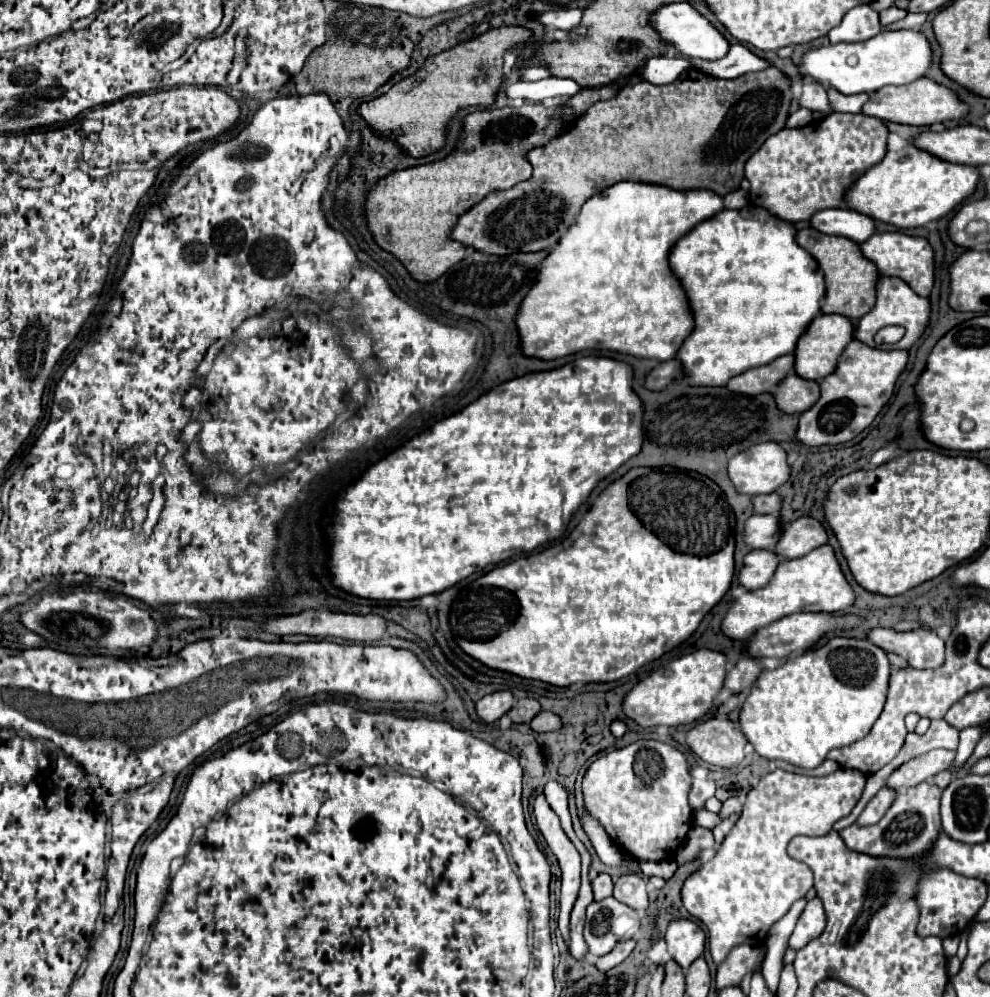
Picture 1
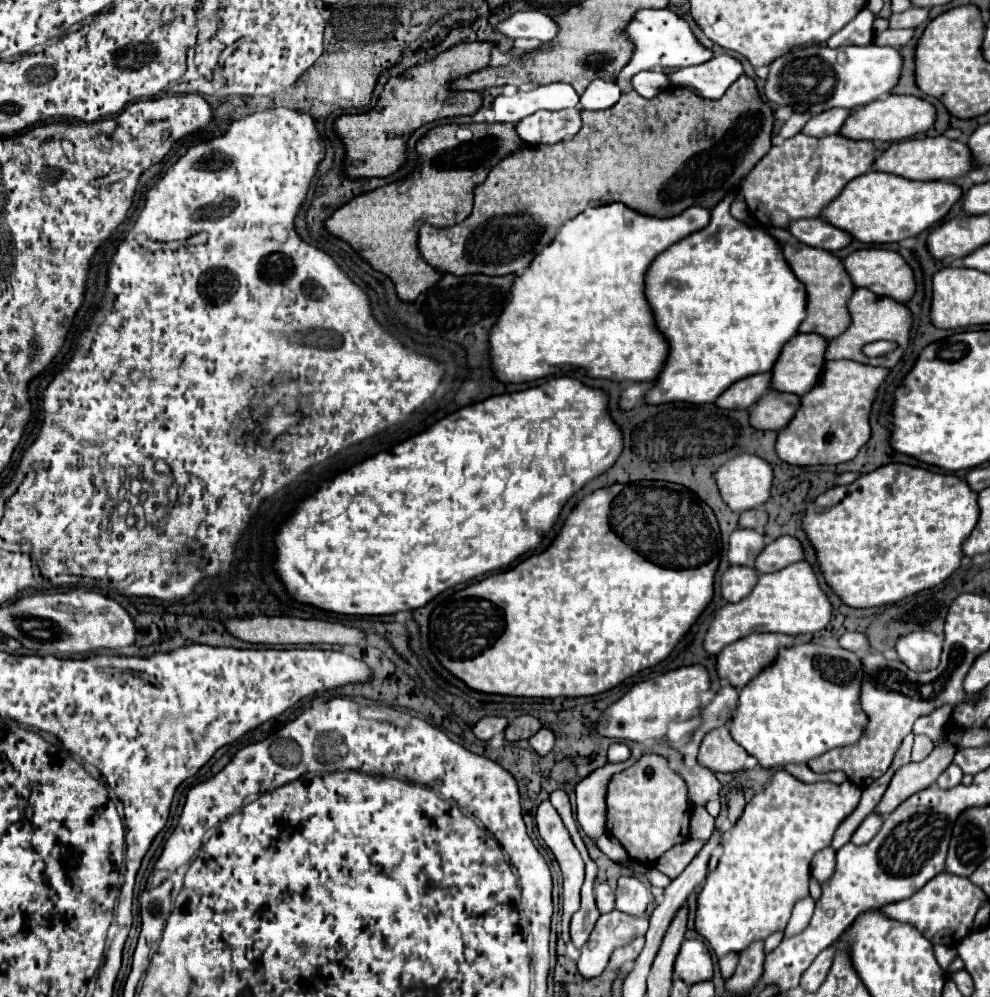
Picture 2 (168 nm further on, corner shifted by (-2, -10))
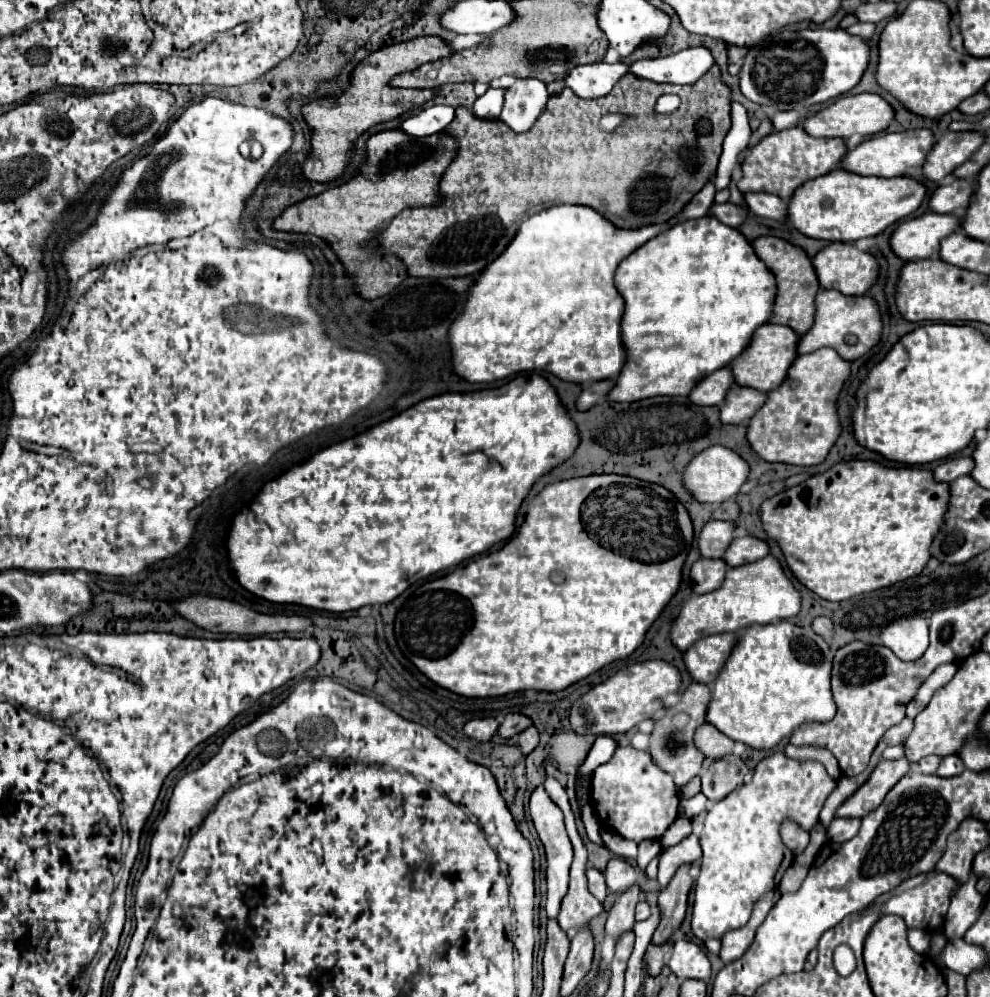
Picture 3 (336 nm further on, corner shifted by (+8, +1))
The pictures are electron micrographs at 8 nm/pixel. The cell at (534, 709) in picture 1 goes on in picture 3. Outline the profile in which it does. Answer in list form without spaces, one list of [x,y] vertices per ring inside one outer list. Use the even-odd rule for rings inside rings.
[[[509,713],[509,715],[503,719],[503,723],[501,723],[501,727],[499,727],[497,733],[499,733],[499,737],[509,739],[509,737],[521,733],[523,729],[527,729],[529,725],[531,725],[531,719],[529,719],[529,717],[521,715],[521,713]]]

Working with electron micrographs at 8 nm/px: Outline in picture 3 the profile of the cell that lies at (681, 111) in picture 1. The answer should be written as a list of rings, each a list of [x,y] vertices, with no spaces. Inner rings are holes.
[[[713,65],[713,69],[693,85],[653,83],[627,73],[613,91],[601,99],[581,99],[571,89],[563,89],[557,97],[549,97],[545,113],[541,113],[537,125],[525,133],[513,133],[499,119],[485,121],[471,109],[457,107],[453,125],[449,125],[445,133],[457,139],[459,151],[441,177],[441,201],[435,207],[401,211],[377,239],[367,241],[365,245],[377,253],[399,257],[411,277],[475,277],[511,243],[519,225],[527,217],[553,205],[589,205],[619,229],[641,229],[645,225],[667,223],[685,209],[693,195],[699,193],[717,171],[721,145],[731,127],[729,111],[729,87],[721,81],[717,65]],[[663,93],[675,93],[681,97],[677,111],[669,115],[655,111],[655,103]],[[607,113],[621,113],[625,117],[625,121],[609,135],[599,129],[599,119]],[[699,119],[711,123],[711,133],[697,133]]]

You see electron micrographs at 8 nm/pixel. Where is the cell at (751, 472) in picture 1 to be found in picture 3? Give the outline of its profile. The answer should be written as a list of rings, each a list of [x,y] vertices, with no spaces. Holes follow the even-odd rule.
[[[713,445],[701,451],[697,457],[693,457],[693,461],[689,461],[683,473],[683,487],[699,503],[723,503],[739,493],[741,485],[747,481],[747,475],[749,475],[749,465],[735,451],[723,445]]]

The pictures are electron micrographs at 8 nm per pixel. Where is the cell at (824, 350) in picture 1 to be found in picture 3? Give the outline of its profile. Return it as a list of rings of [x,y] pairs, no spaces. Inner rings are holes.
[[[765,323],[761,327],[755,329],[749,347],[745,347],[745,351],[741,351],[739,357],[735,357],[729,367],[733,369],[733,377],[737,377],[735,385],[741,387],[753,387],[757,391],[769,393],[773,389],[777,389],[783,381],[783,377],[787,377],[787,369],[791,367],[793,359],[797,357],[797,333],[785,325],[773,325],[773,323]]]

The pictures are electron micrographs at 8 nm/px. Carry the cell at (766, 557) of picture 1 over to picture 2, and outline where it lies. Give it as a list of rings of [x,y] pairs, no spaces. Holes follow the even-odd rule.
[[[731,566],[721,578],[721,596],[727,602],[739,602],[747,598],[759,580],[759,572],[751,566]]]

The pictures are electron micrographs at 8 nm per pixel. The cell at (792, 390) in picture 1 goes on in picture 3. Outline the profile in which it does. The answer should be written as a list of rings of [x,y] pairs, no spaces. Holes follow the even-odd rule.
[[[733,385],[733,389],[729,389],[729,395],[725,395],[725,403],[721,407],[721,423],[747,423],[757,413],[757,409],[761,409],[765,399],[767,395],[757,389]]]

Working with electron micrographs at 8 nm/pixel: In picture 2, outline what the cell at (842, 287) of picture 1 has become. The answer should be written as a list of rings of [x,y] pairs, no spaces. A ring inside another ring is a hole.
[[[791,242],[783,246],[785,260],[793,268],[795,276],[805,284],[807,288],[807,318],[801,322],[799,332],[817,332],[825,338],[835,338],[845,332],[847,324],[851,324],[851,314],[847,312],[847,298],[853,296],[855,286],[851,284],[851,276],[847,276],[847,270],[843,268],[843,260],[835,256],[833,252],[805,246],[801,242]]]

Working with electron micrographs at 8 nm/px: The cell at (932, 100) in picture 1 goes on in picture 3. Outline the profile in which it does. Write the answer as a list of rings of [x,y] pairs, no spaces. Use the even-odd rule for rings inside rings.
[[[861,93],[861,95],[849,95],[849,97],[841,97],[837,99],[833,105],[817,111],[815,115],[805,119],[805,125],[801,125],[805,129],[805,133],[809,133],[811,137],[841,137],[847,139],[853,133],[859,133],[863,137],[871,137],[875,133],[881,133],[887,129],[887,125],[893,121],[893,109],[889,107],[889,103],[875,95],[875,93]]]

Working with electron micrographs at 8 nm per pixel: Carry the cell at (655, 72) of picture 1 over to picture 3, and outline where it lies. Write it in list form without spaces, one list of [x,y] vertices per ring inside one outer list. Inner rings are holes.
[[[603,61],[591,65],[577,65],[565,77],[565,87],[573,89],[577,97],[597,99],[597,97],[605,97],[625,73],[629,73],[629,67],[621,61],[613,65]]]

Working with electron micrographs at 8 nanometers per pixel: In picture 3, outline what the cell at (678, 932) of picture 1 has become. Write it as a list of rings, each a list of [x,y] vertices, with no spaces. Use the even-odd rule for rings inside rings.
[[[677,939],[673,947],[673,955],[669,959],[671,971],[679,979],[701,979],[707,981],[711,975],[711,963],[701,947],[691,941]]]

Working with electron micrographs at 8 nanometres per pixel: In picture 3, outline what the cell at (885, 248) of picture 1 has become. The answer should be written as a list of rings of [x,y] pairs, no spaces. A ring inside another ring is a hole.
[[[829,243],[813,259],[813,267],[823,289],[837,289],[843,295],[863,295],[877,277],[877,261],[873,255],[859,251],[853,243]]]

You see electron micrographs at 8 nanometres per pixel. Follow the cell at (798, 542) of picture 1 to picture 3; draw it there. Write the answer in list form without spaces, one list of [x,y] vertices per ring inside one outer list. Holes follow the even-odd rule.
[[[745,535],[745,537],[731,541],[731,545],[727,547],[727,551],[723,555],[723,561],[729,567],[739,567],[739,565],[745,565],[745,563],[759,561],[765,555],[769,555],[767,543],[761,541],[761,539],[755,539],[751,535]]]

